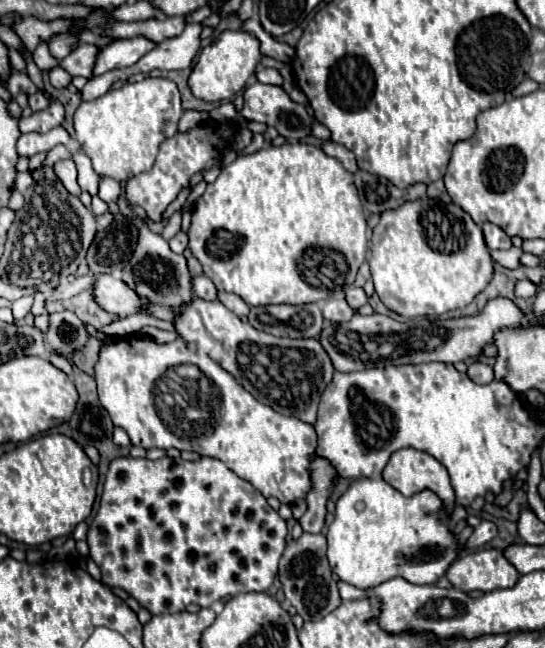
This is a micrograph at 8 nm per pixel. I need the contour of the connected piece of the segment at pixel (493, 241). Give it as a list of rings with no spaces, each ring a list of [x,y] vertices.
[[[483,223],[481,229],[483,229],[485,243],[489,249],[509,249],[511,247],[509,235],[505,235],[505,231],[501,231],[501,227],[497,227],[495,223]]]

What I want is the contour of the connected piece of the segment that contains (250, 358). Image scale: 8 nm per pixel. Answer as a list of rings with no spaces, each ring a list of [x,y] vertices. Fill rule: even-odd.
[[[195,295],[189,303],[179,307],[173,325],[177,335],[189,347],[197,345],[199,351],[207,353],[215,363],[229,371],[257,401],[269,405],[281,415],[293,415],[311,425],[315,423],[319,397],[335,373],[319,339],[273,337],[241,321],[223,303],[203,301]]]

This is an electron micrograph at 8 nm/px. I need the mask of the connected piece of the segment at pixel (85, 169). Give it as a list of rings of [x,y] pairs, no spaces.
[[[78,151],[72,157],[77,167],[77,180],[83,191],[89,191],[91,196],[98,194],[99,175],[92,168],[90,159],[82,152]]]

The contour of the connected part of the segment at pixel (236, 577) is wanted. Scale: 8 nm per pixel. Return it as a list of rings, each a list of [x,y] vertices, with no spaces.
[[[117,457],[109,463],[109,471],[103,485],[103,495],[99,501],[99,509],[95,513],[95,519],[87,531],[87,543],[91,549],[91,559],[101,569],[101,581],[109,587],[123,589],[131,597],[135,597],[141,607],[145,607],[151,615],[159,613],[179,613],[189,603],[197,603],[199,607],[211,607],[215,601],[221,601],[227,595],[237,593],[249,593],[249,591],[267,591],[277,577],[277,563],[285,549],[285,537],[287,537],[287,525],[279,517],[275,509],[269,507],[267,499],[255,491],[253,486],[237,477],[233,471],[229,471],[219,459],[213,457],[201,457],[199,461],[183,461],[183,459],[171,459],[161,457],[157,461],[151,459],[133,459],[133,457]]]

